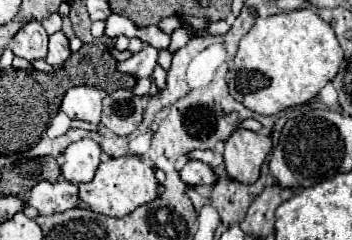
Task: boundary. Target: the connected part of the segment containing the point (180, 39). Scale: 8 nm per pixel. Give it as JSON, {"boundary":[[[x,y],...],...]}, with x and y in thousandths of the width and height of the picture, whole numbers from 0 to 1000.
{"boundary":[[[497,121],[491,129],[491,146],[486,146],[486,179],[480,179],[480,213],[491,221],[491,213],[503,213],[503,204],[514,204],[514,196],[526,196],[531,179],[537,179],[537,146],[531,146],[531,129],[526,121]]]}

